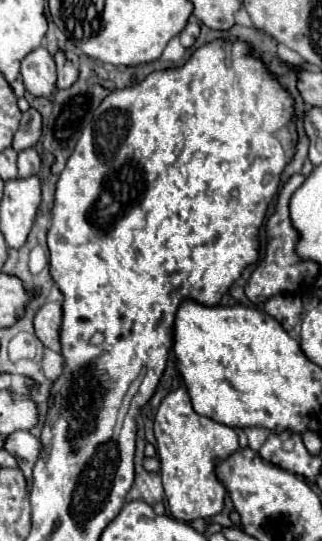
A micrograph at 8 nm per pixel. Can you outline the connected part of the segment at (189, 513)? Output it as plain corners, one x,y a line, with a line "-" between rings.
185,388
167,394
155,414
157,454
161,462
161,478
165,498
173,518
193,522
197,518
211,518
221,514
225,506
225,486
215,474
217,458
225,460
239,450
239,438
231,426
223,426
211,418
197,414

